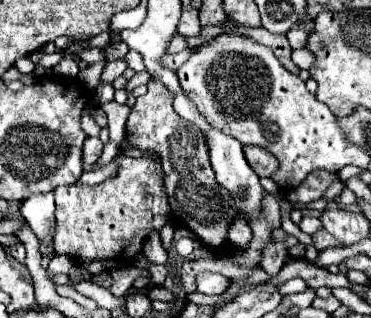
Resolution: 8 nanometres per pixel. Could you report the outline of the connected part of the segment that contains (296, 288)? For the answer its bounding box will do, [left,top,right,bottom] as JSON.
[279,277,307,295]

